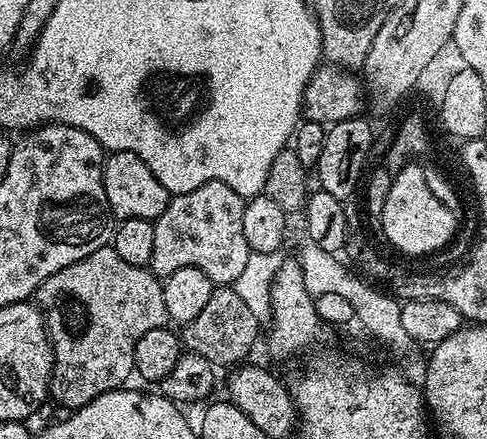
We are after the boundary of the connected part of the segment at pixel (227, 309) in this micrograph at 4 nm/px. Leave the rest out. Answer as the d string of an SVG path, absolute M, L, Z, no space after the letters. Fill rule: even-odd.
M218 285L204 304L204 310L181 328L180 338L185 350L208 357L215 368L230 369L251 358L250 350L258 339L258 327L260 321L248 310L248 304L241 299L240 293L236 293L233 286Z

